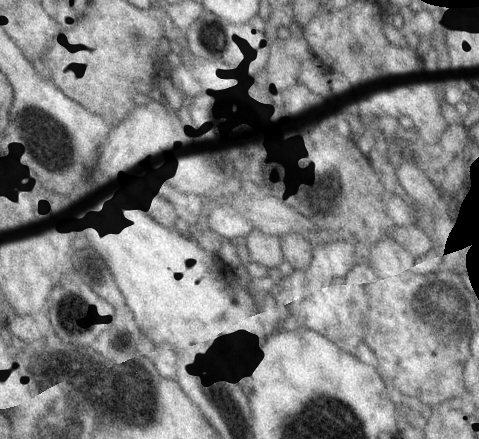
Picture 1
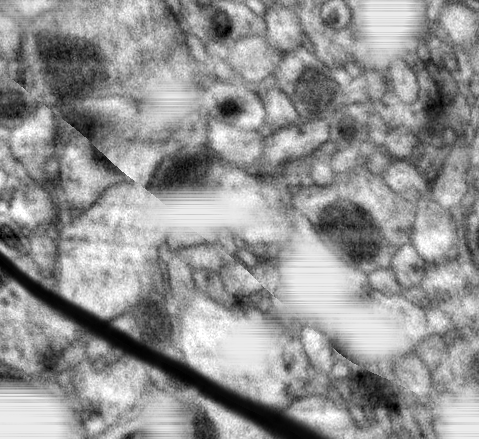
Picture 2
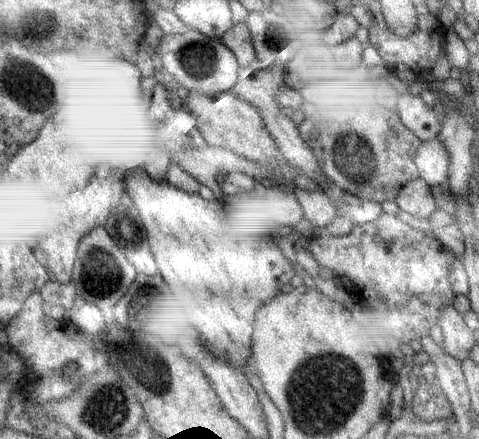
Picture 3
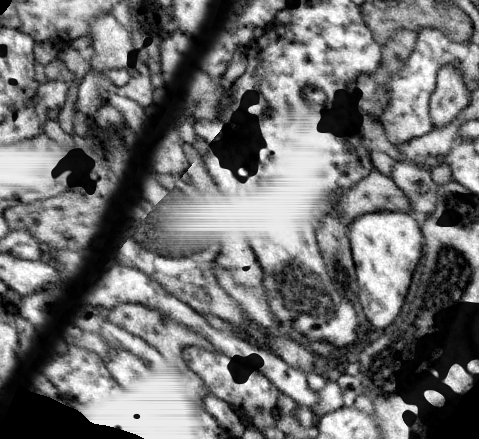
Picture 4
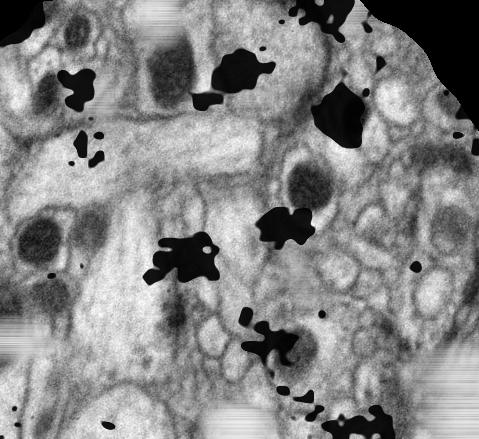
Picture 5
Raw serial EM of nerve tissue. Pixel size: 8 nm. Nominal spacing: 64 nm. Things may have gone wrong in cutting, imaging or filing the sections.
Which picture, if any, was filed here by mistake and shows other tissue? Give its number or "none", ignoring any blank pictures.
4

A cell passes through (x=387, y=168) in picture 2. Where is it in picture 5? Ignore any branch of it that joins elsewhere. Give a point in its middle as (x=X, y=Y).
(x=367, y=385)

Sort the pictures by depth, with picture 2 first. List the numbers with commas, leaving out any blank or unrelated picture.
2, 3, 5, 1

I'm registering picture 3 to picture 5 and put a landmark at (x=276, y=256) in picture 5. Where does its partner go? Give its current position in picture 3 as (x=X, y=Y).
(x=265, y=105)

